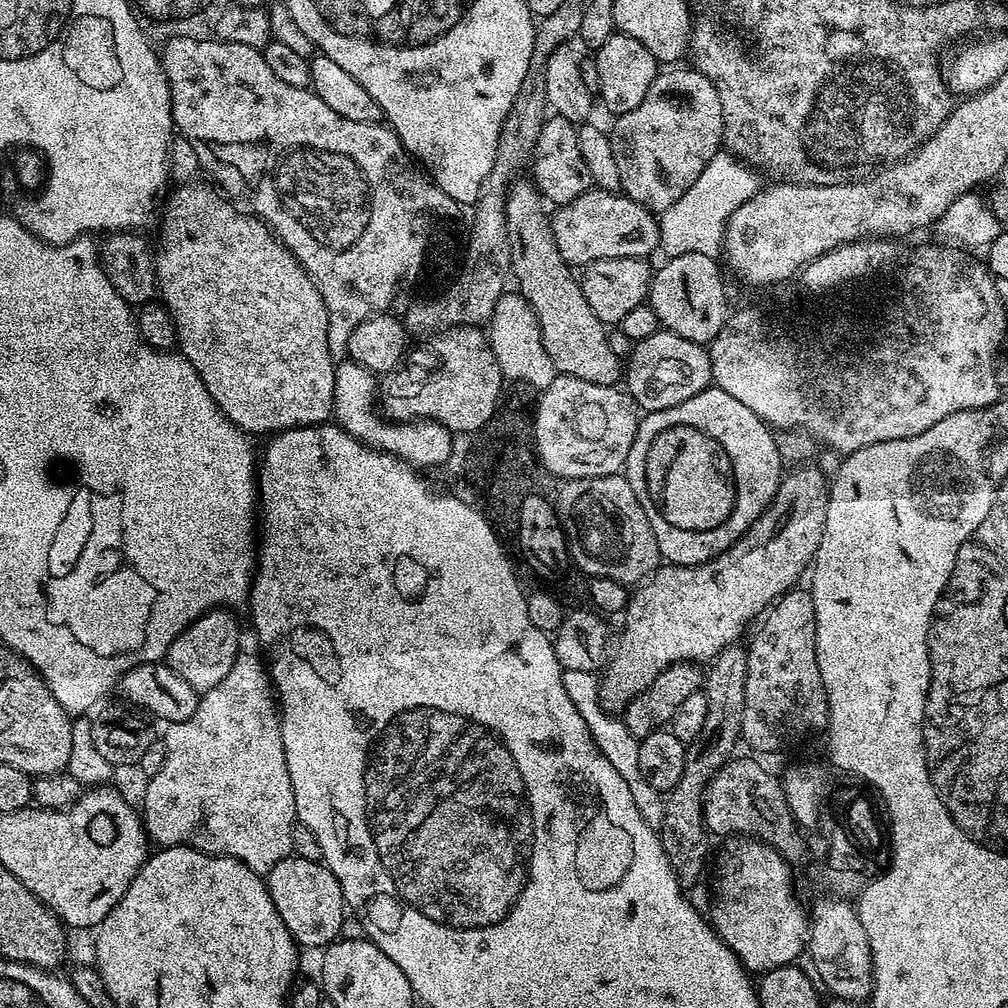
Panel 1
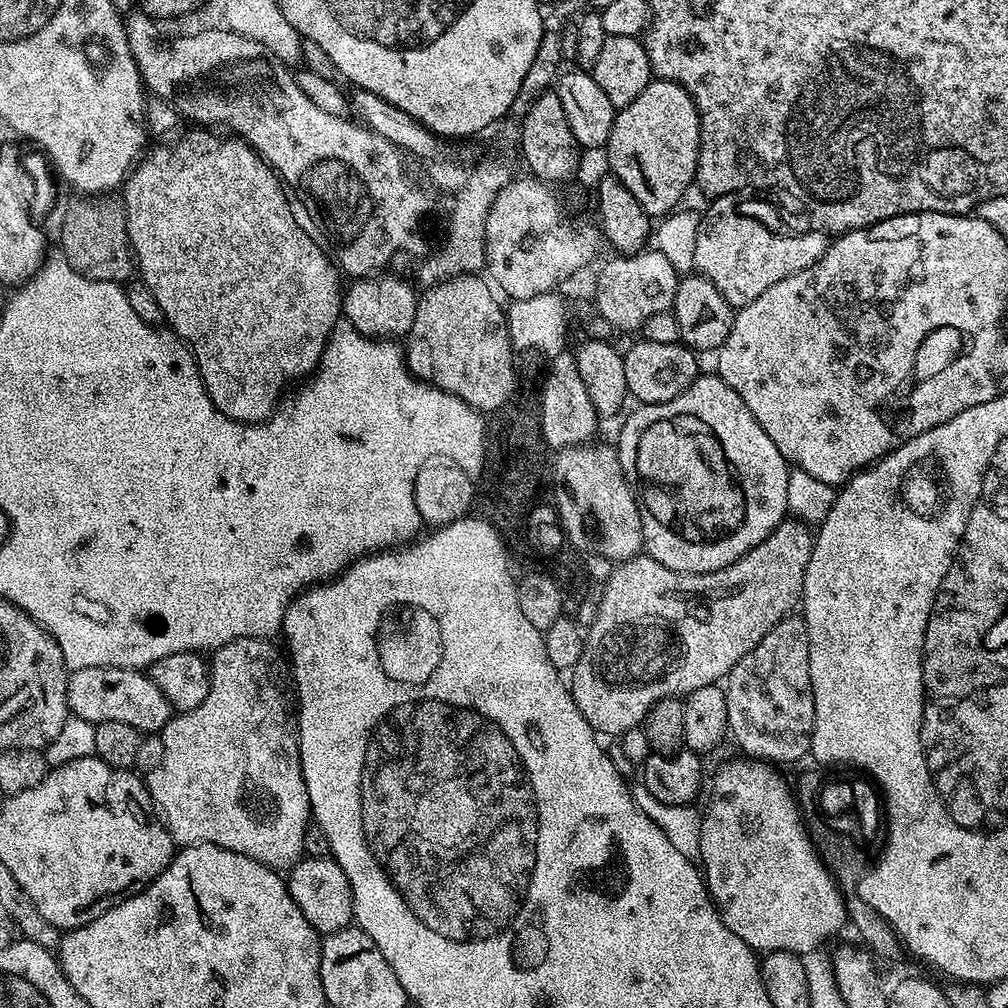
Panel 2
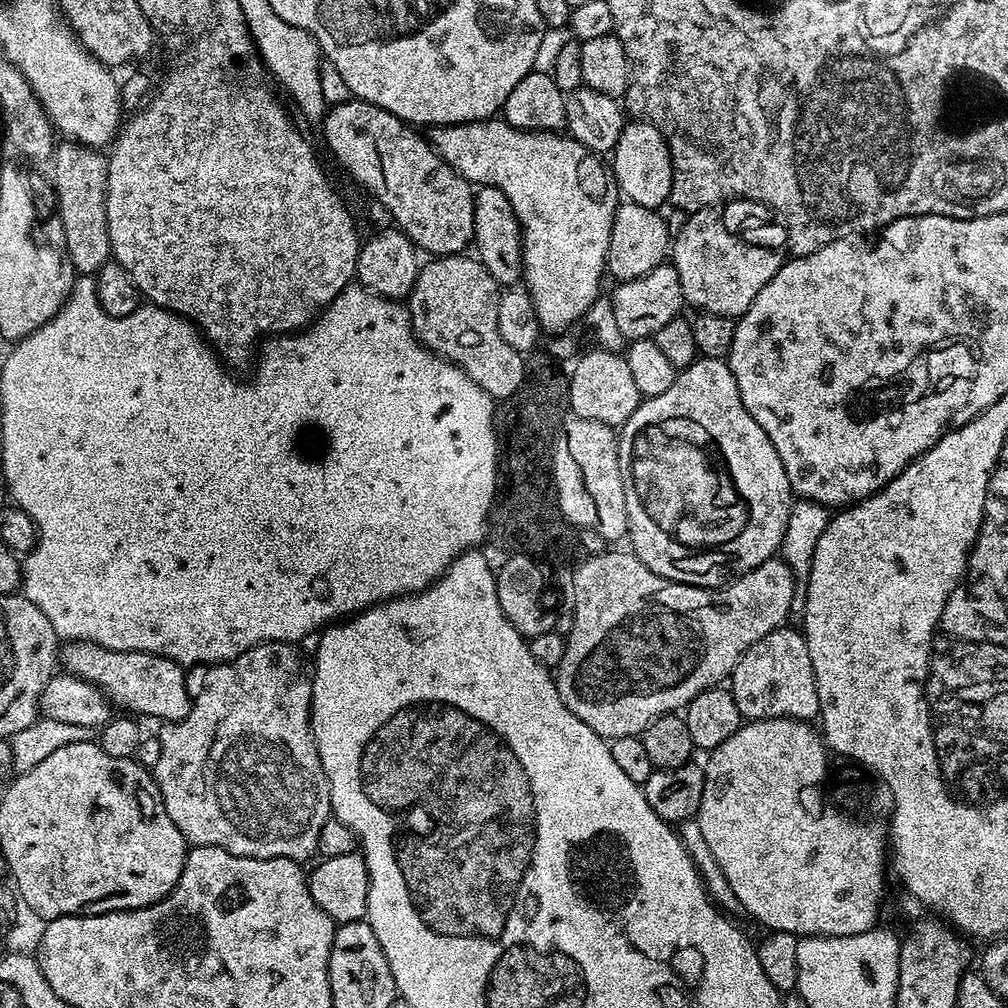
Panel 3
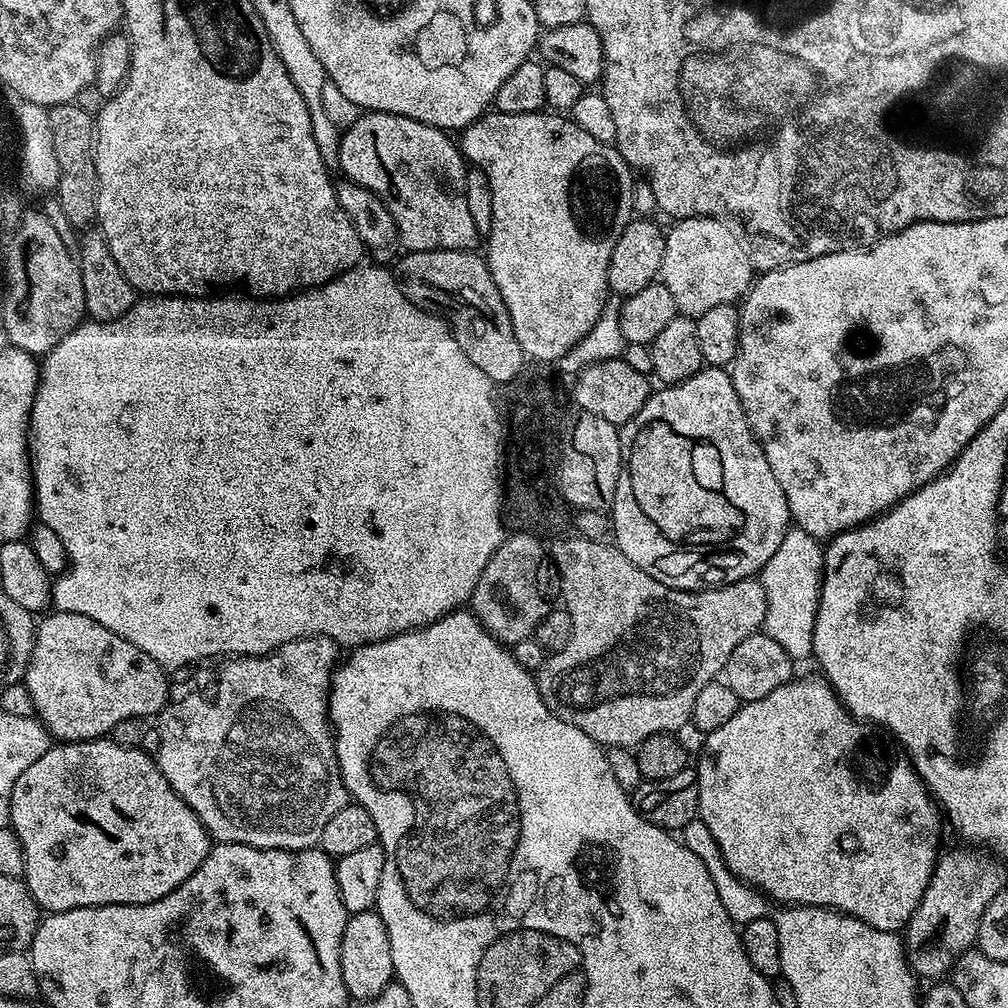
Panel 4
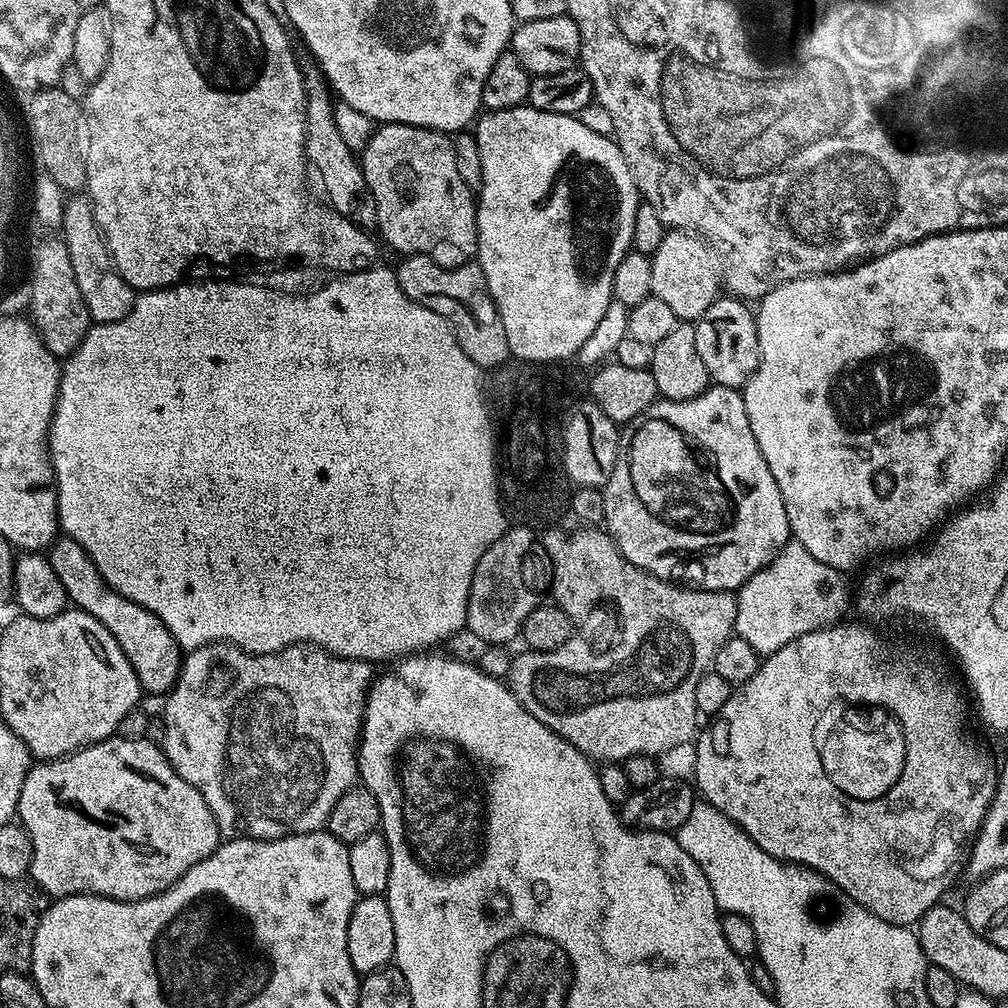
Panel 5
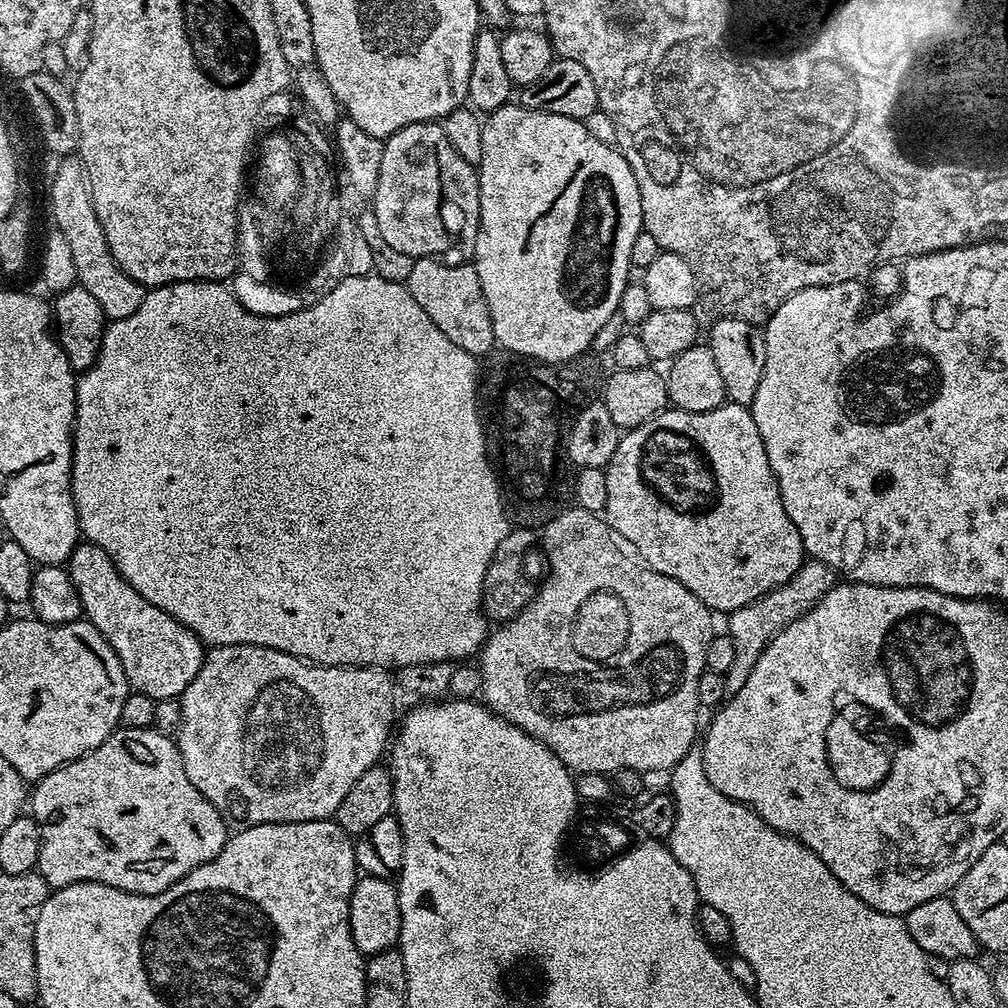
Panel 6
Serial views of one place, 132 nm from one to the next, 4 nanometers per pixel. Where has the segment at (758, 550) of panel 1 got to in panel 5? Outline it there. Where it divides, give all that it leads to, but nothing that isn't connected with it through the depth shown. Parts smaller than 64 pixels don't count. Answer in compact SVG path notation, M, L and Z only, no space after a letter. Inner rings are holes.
M598 528L595 532L580 532L580 536L548 536L548 548L552 548L556 560L556 592L560 592L560 600L564 600L564 608L568 608L571 616L576 616L578 630L576 638L565 642L565 645L550 653L524 650L512 661L506 677L506 683L512 693L522 702L542 726L554 730L566 742L570 742L579 752L593 762L623 762L634 754L646 754L657 758L663 757L663 752L691 741L697 735L696 720L698 713L694 702L694 689L698 686L698 678L709 671L714 662L714 654L722 650L724 643L734 635L736 599L731 592L701 592L695 588L673 584L671 580L660 580L638 566L634 566L618 550L618 546L607 531Z

